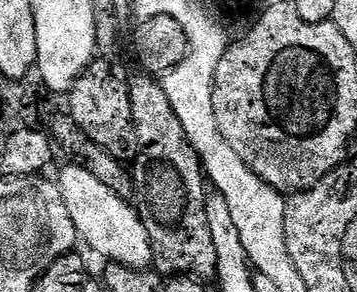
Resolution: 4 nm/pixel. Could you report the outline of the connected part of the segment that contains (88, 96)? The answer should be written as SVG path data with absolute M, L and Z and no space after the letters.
M102 57L96 58L85 68L66 99L71 106L71 119L81 125L81 133L85 133L89 141L101 145L105 153L109 153L124 165L135 160L139 155L139 142L131 108L131 89L126 82L119 80L118 73Z

